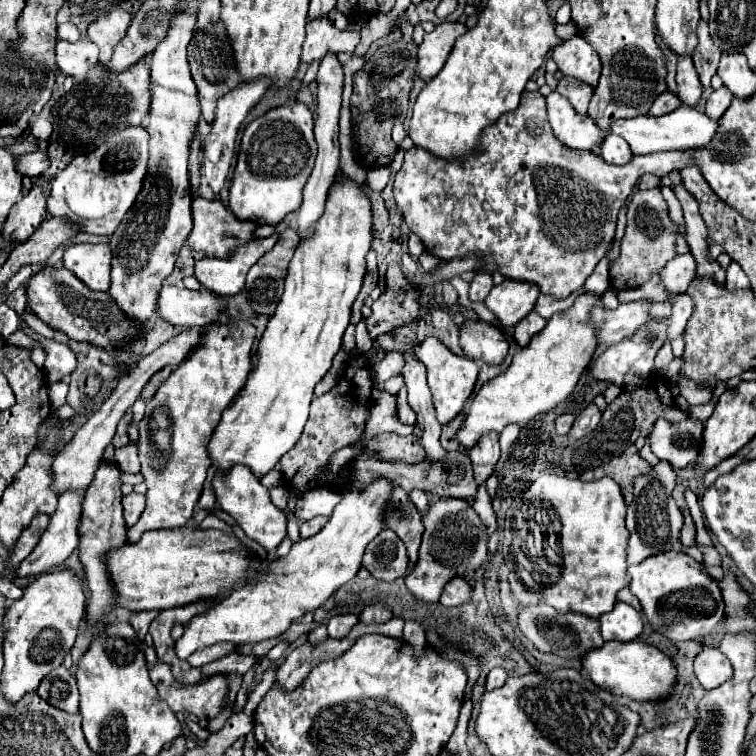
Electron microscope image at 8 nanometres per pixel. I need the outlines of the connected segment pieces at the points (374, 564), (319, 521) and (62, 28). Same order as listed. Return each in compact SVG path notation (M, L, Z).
M382 529L382 533L378 533L378 537L368 543L362 567L370 571L372 577L382 581L404 577L408 567L406 545L392 529Z
M316 517L316 519L310 519L310 521L302 523L302 525L300 525L300 537L306 539L306 537L316 535L326 523L328 523L328 517Z
M66 21L66 23L58 25L58 37L66 39L66 41L78 41L80 31L78 31L78 27L72 21Z

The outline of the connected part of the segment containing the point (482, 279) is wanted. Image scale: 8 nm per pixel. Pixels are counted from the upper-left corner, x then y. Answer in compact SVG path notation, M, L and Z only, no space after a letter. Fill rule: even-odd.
M476 273L470 283L470 301L484 301L490 289L494 287L492 275L488 273Z

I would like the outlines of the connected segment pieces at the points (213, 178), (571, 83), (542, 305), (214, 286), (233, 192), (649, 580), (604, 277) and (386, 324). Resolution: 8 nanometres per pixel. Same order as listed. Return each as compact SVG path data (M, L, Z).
M256 79L250 83L240 83L234 91L230 91L226 97L222 97L218 101L216 107L216 119L212 123L212 131L206 137L204 143L204 161L202 161L202 175L208 181L208 187L214 191L214 195L218 195L226 183L230 165L232 165L232 157L236 151L236 133L240 123L244 121L244 117L248 115L248 111L260 101L260 97L266 93L268 89L268 81L266 79Z
M562 77L558 81L558 89L556 89L560 95L564 95L570 105L574 107L576 113L586 113L588 109L588 103L590 103L590 97L592 97L592 87L574 79L574 77Z
M584 289L574 291L574 293L572 293L570 297L566 297L566 299L552 299L550 295L540 295L538 301L536 301L536 305L534 305L534 311L536 311L540 317L550 319L554 313L562 313L562 311L570 309L570 307L574 305L574 299L576 299L580 293L584 293Z
M276 237L256 239L252 243L242 245L242 249L234 249L228 259L216 259L216 257L202 257L196 261L196 279L210 291L230 297L244 289L246 273L248 269L274 247Z
M300 101L274 107L246 125L230 187L230 209L238 219L254 221L256 225L276 225L300 207L302 189L316 159L312 129L312 111Z
M680 551L652 555L638 565L630 565L630 591L638 597L642 613L654 631L672 641L706 637L724 617L724 601L718 583L706 575L700 563Z
M604 257L596 265L594 273L586 279L584 289L586 291L592 291L592 293L604 293L608 289L608 285L610 285L610 277L608 277L608 257Z
M398 265L386 273L386 291L372 303L372 315L365 320L372 340L386 334L394 327L412 323L420 315L418 293L406 283Z

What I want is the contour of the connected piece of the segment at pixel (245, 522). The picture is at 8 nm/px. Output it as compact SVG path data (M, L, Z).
M234 465L228 473L214 473L212 479L212 487L216 493L216 501L220 503L220 507L232 515L236 519L236 523L240 525L240 529L252 539L256 541L264 553L272 553L282 539L286 537L286 525L288 525L288 517L282 509L278 509L268 495L268 489L254 477L254 473L246 467L246 465Z

